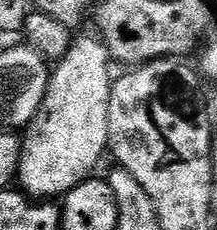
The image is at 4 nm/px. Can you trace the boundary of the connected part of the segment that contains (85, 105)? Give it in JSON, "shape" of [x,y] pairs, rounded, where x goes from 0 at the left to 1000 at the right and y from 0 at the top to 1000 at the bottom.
{"shape":[[[415,143],[415,152],[373,152],[359,170],[350,157],[350,165],[323,183],[318,209],[309,213],[309,230],[295,248],[258,261],[253,287],[240,296],[226,330],[226,365],[207,391],[198,439],[180,457],[180,474],[161,491],[147,535],[138,535],[129,552],[111,557],[106,600],[97,604],[97,709],[78,726],[74,791],[88,800],[92,826],[111,835],[111,843],[171,874],[244,874],[267,857],[313,848],[327,822],[346,822],[359,800],[387,796],[396,778],[415,774],[415,765],[442,748],[429,739],[442,735],[447,704],[456,704],[479,674],[493,674],[493,643],[502,630],[502,565],[493,561],[493,509],[502,504],[502,387],[512,374],[512,322],[502,326],[502,291],[512,296],[502,222],[488,217],[484,196],[465,183],[461,165],[429,143]]]}

